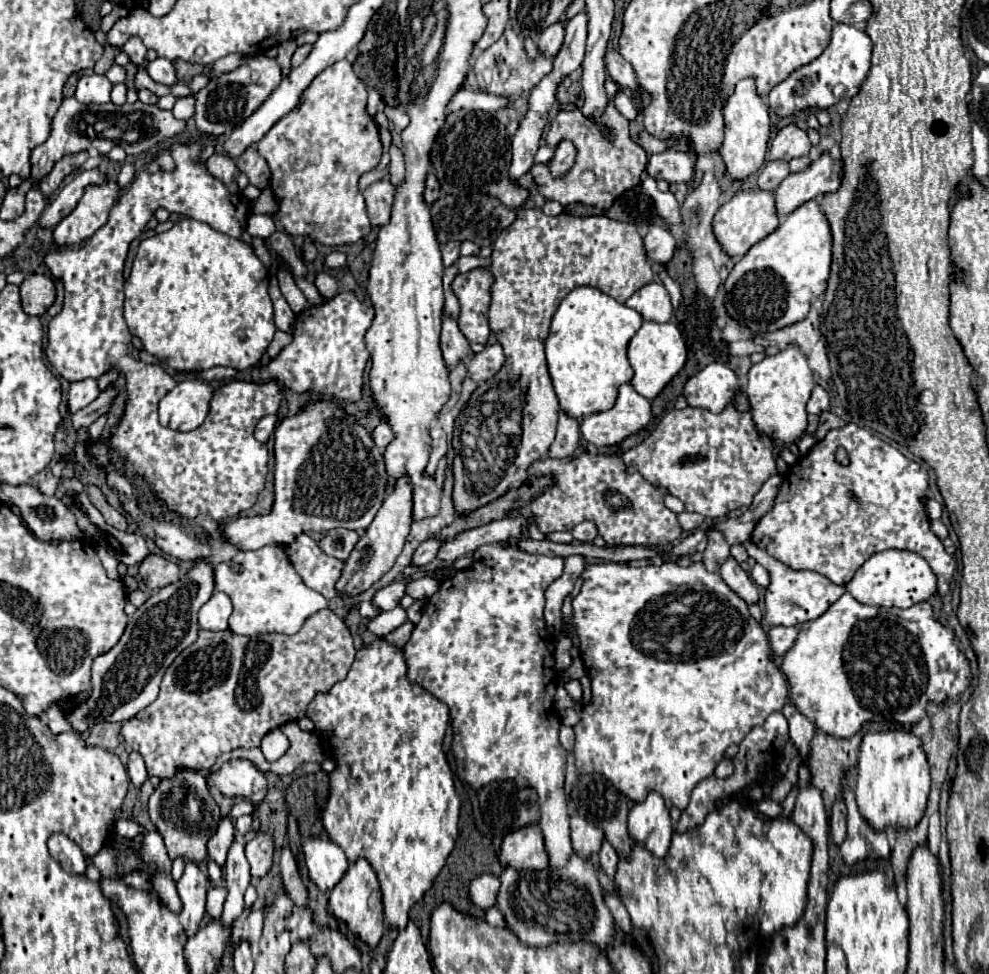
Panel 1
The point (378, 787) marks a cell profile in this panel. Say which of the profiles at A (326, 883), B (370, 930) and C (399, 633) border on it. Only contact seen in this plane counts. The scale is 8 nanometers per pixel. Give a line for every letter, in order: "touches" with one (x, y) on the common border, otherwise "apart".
A: touches (339, 846)
B: touches (378, 883)
C: touches (391, 643)

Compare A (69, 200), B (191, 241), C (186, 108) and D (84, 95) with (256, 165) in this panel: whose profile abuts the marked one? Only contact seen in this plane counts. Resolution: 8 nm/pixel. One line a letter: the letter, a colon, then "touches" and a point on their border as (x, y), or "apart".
A: apart
B: apart
C: apart
D: apart

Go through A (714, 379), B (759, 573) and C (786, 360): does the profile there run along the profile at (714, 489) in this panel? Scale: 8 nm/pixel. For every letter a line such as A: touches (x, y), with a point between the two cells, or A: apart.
A: touches (709, 409)
B: apart
C: touches (757, 427)

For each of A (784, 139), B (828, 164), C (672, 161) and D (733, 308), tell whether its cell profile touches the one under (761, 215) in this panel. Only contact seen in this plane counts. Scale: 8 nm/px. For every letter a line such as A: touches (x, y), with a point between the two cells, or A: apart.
A: apart
B: touches (775, 205)
C: apart
D: touches (761, 239)

